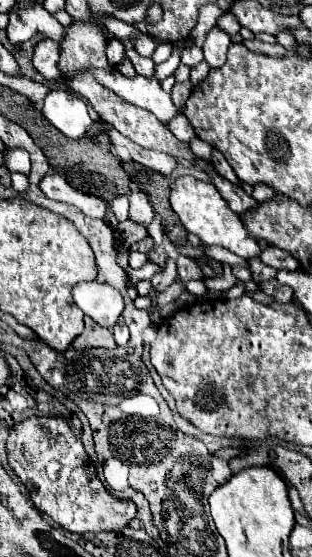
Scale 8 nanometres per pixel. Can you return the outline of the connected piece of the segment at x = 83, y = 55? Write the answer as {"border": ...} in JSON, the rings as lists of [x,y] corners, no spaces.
{"border":[[[75,21],[71,27],[67,27],[67,37],[65,41],[61,41],[61,63],[59,65],[61,65],[61,71],[67,71],[67,73],[75,73],[89,65],[111,69],[111,65],[105,59],[105,37],[97,29],[97,25]]]}

